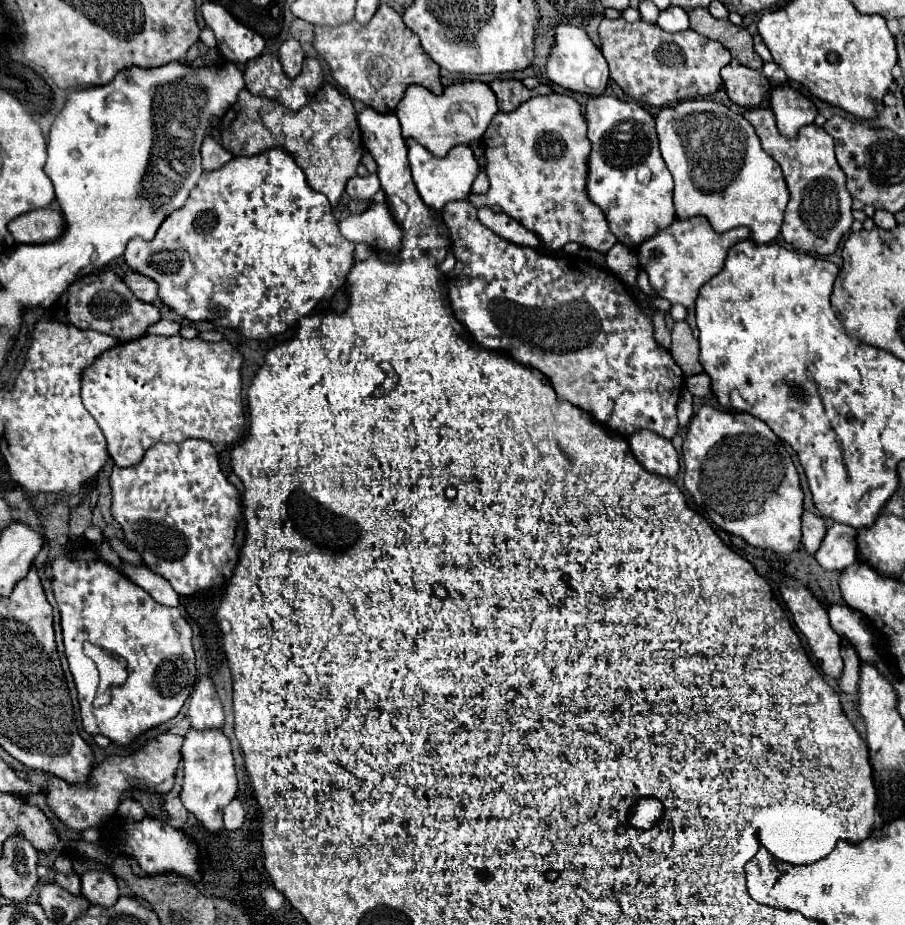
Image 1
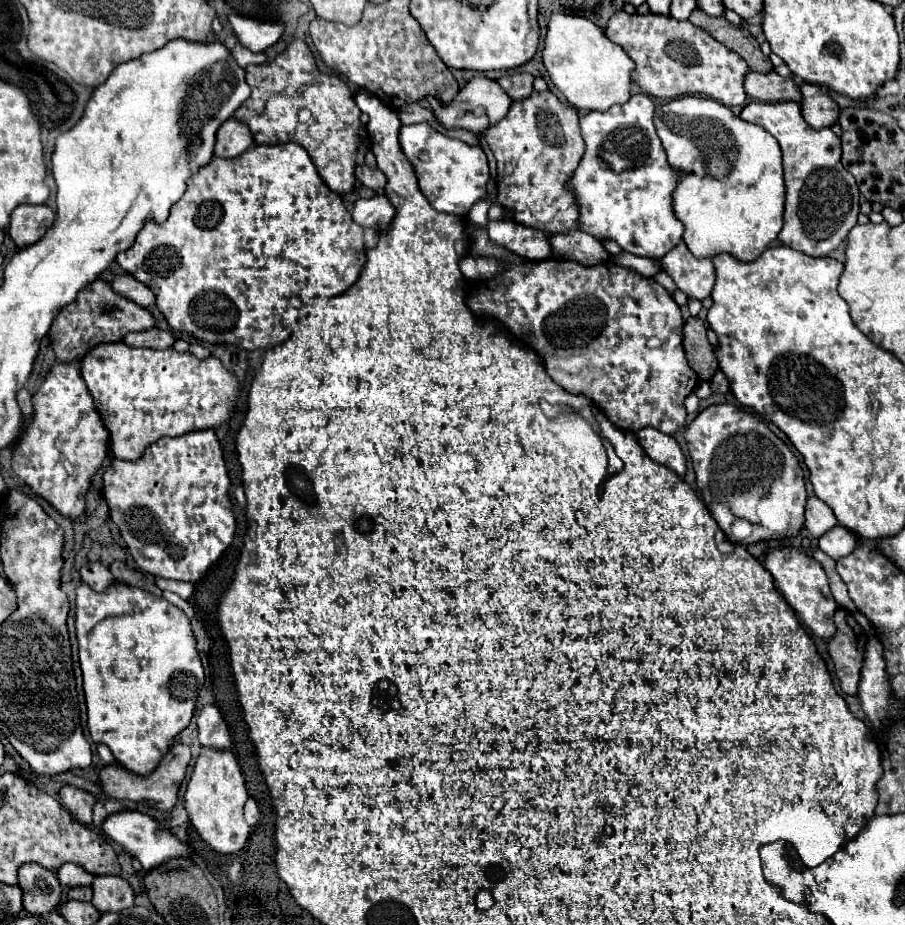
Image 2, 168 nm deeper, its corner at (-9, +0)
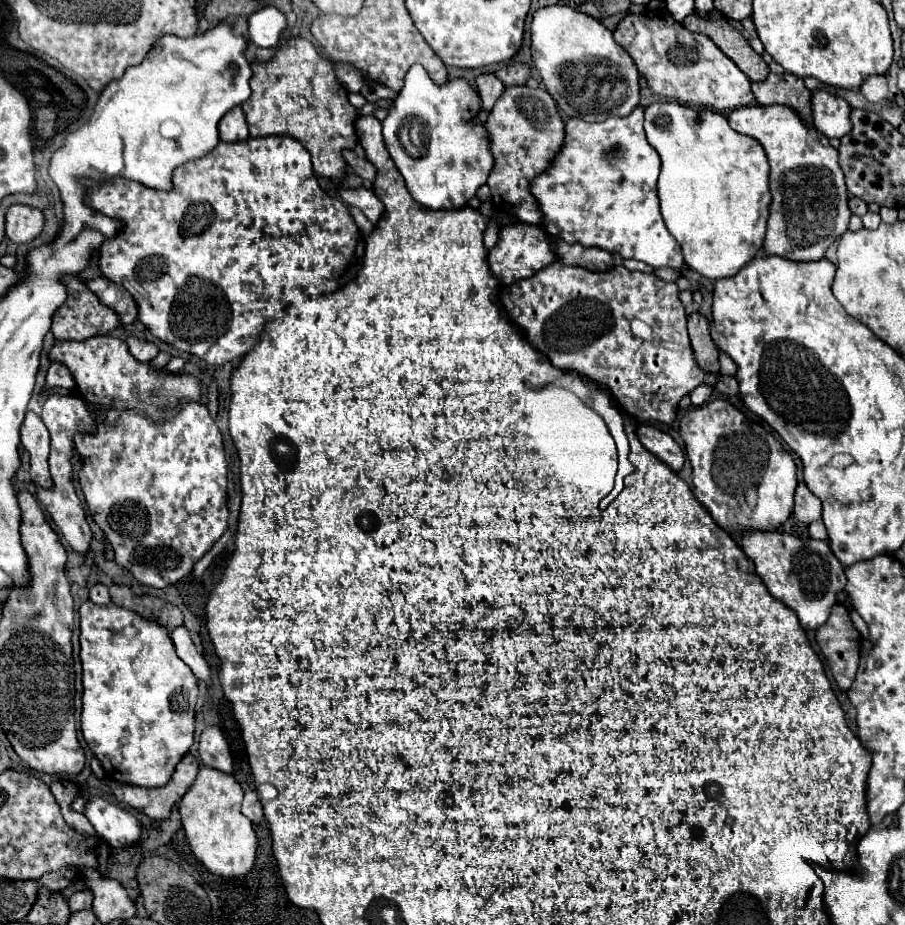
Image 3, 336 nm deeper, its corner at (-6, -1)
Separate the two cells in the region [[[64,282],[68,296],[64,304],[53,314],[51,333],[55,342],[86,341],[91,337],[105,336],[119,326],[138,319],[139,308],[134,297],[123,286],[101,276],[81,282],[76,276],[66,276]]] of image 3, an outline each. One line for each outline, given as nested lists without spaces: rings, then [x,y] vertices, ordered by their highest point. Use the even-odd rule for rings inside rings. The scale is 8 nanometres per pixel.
[[[66,276],[64,282],[68,288],[68,296],[64,304],[53,314],[50,329],[55,342],[86,341],[91,337],[105,336],[121,326],[117,312],[105,306],[85,282],[81,282],[76,276]]]
[[[103,276],[87,281],[86,284],[105,306],[117,312],[121,326],[133,323],[138,319],[137,303],[123,286]]]

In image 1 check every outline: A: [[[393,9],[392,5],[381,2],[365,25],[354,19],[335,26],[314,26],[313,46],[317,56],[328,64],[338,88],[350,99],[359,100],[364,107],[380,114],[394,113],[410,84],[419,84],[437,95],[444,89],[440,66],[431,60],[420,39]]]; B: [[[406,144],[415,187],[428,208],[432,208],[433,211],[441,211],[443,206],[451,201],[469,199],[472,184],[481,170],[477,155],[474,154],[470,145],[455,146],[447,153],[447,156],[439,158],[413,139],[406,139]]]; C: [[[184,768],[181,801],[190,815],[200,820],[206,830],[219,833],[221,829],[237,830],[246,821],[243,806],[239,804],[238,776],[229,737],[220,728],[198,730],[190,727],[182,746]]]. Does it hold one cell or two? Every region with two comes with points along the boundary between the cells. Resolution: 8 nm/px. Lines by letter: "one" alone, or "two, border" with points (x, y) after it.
A: one
B: one
C: two, border (237, 797), (222, 810), (221, 821), (224, 828)

